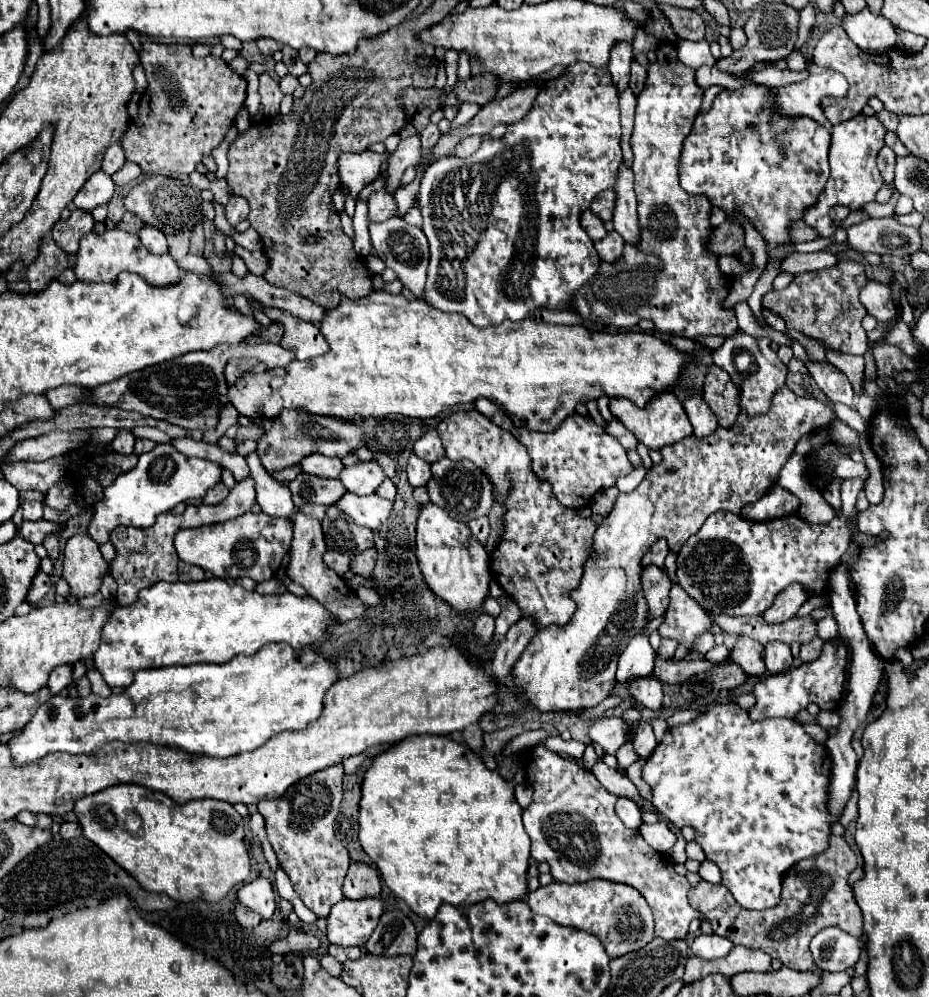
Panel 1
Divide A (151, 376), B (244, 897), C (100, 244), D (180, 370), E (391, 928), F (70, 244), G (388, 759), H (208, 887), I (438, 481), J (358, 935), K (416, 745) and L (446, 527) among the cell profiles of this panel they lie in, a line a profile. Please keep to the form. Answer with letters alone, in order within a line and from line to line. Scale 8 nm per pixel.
A D
B
C
E
F
G K
H
I
J
L

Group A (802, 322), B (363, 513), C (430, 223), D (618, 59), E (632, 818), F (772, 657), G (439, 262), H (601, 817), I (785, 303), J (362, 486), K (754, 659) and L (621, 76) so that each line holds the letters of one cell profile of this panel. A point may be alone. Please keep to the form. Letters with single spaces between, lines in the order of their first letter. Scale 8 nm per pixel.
A I
B
C G
D L
E
F
H
J
K

